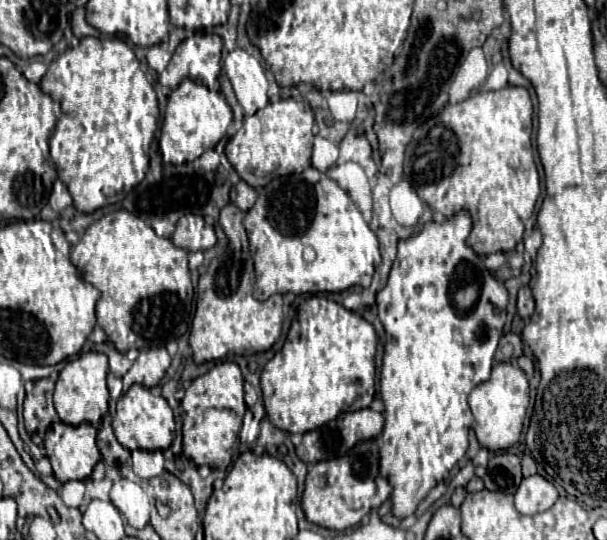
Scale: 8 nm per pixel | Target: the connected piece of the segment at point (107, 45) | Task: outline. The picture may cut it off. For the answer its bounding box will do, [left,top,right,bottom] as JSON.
[39,37,159,213]

